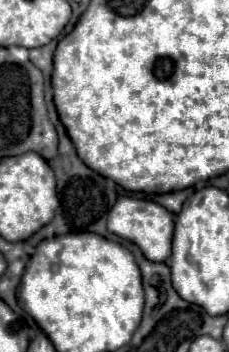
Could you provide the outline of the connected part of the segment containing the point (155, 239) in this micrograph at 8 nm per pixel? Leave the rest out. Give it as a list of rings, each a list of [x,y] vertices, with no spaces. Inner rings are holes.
[[[121,196],[113,210],[109,212],[107,230],[119,238],[125,238],[141,248],[147,260],[151,262],[165,262],[171,256],[171,240],[173,240],[173,214],[165,210],[161,204],[143,200],[143,198],[131,198]]]

